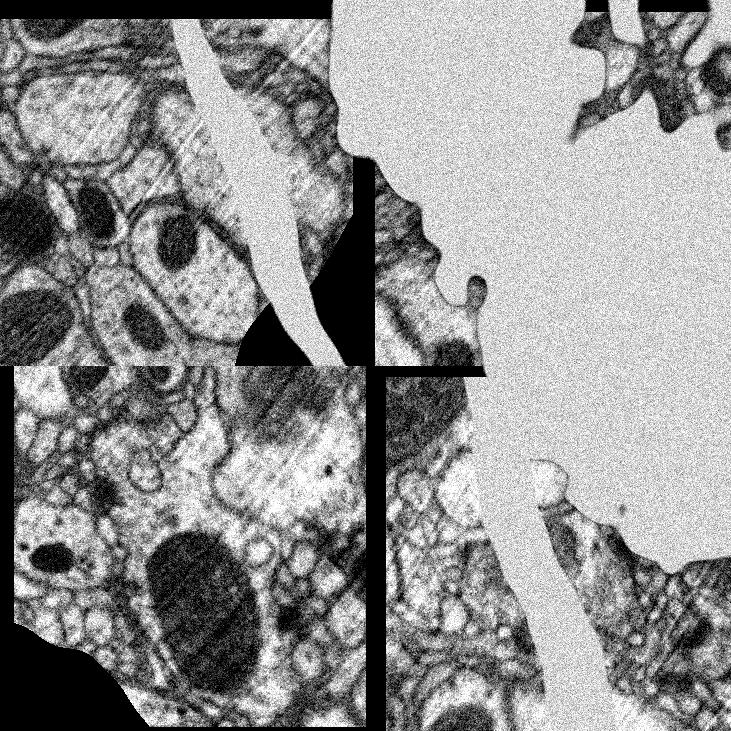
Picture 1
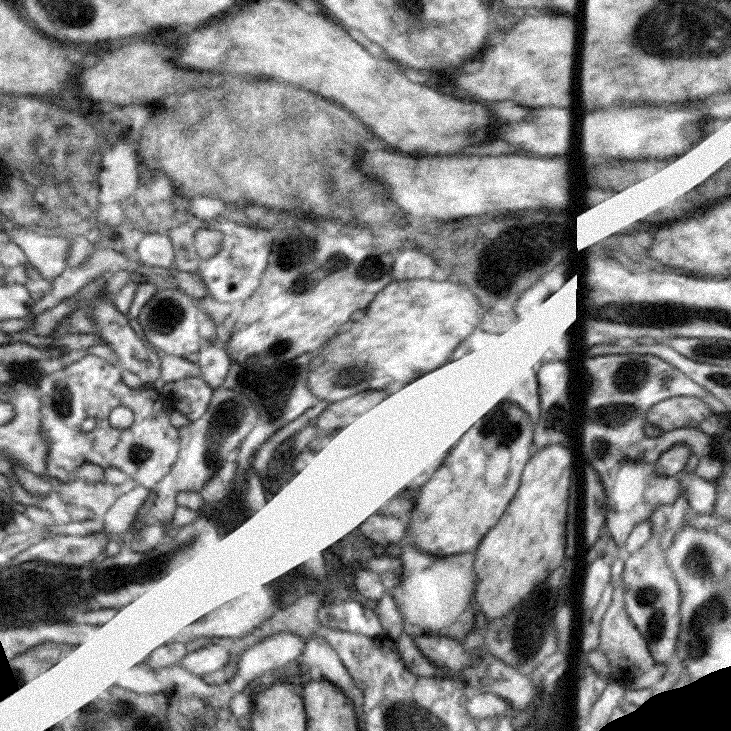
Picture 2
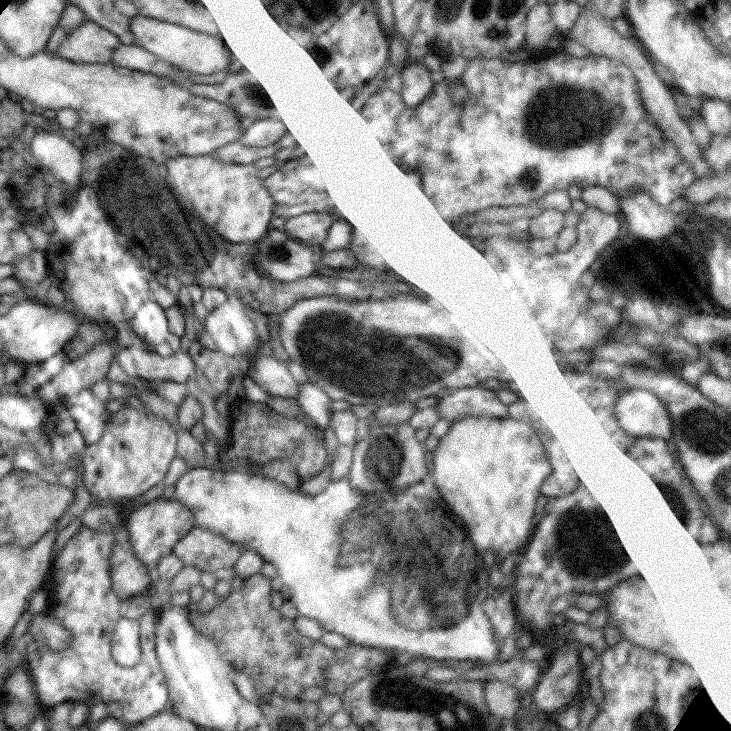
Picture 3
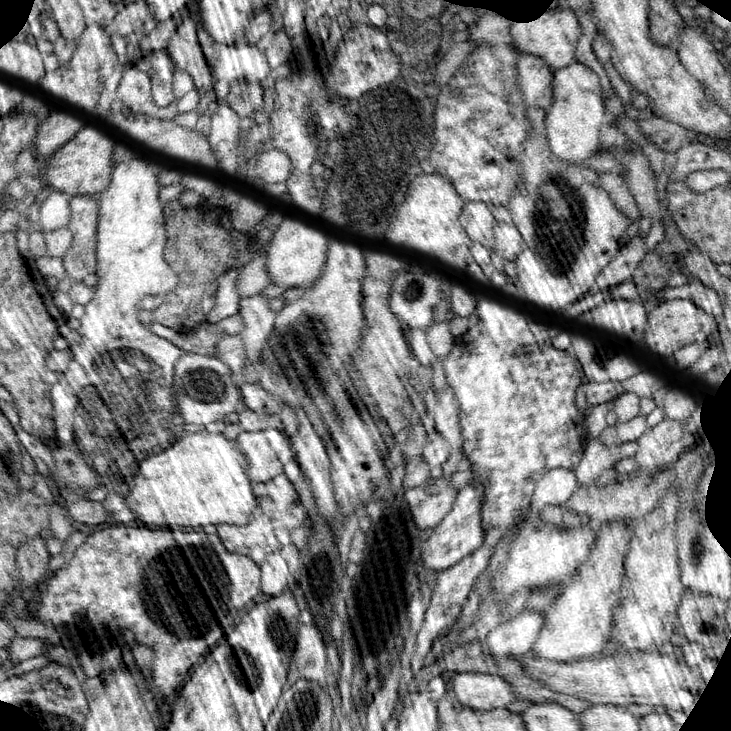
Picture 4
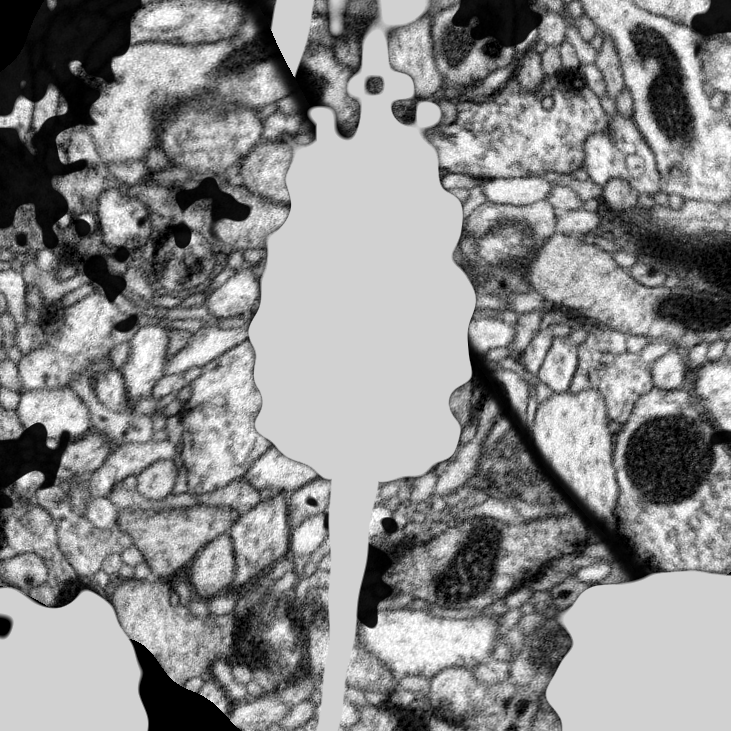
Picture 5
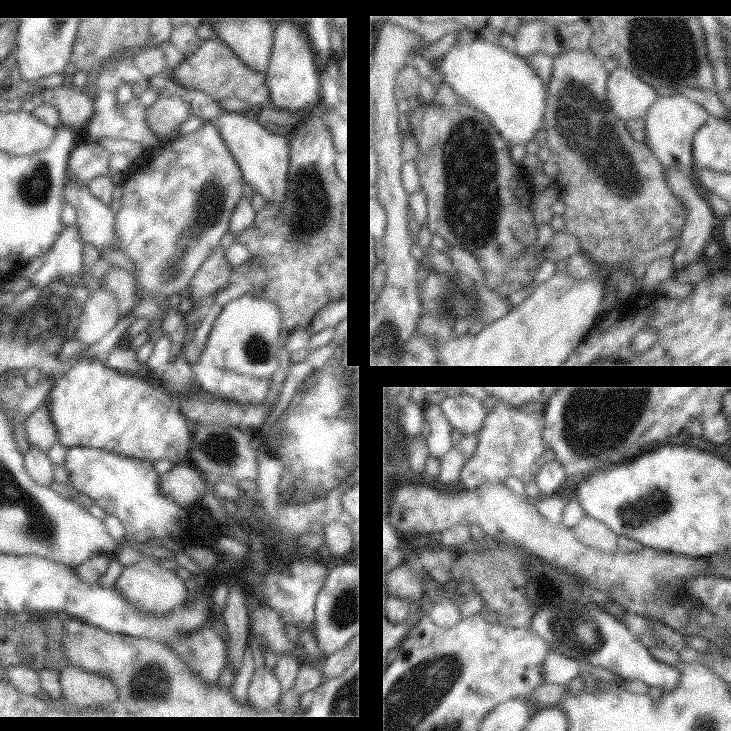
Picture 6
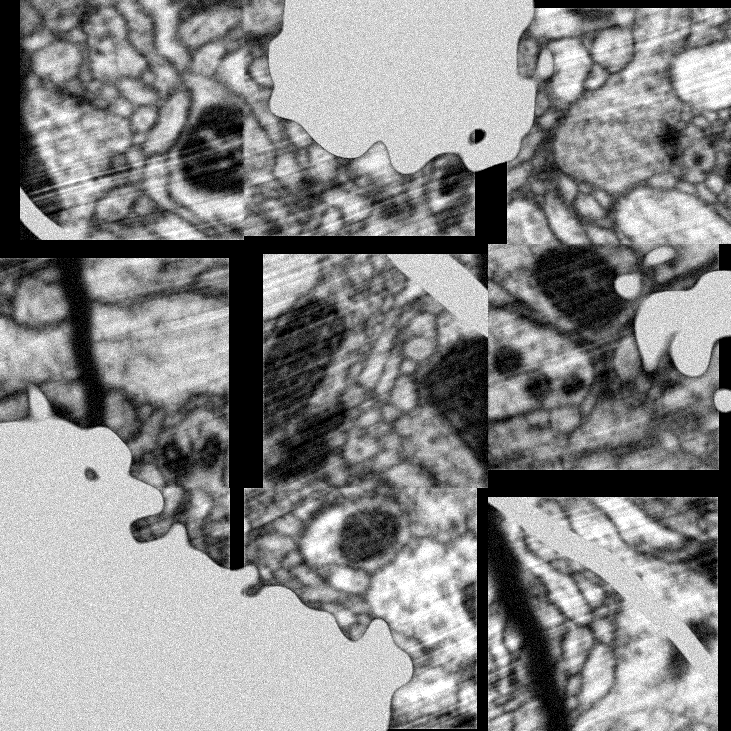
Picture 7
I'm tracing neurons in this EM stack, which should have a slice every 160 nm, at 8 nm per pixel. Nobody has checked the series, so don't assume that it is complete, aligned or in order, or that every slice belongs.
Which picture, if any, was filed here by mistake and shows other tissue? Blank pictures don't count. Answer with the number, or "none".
2

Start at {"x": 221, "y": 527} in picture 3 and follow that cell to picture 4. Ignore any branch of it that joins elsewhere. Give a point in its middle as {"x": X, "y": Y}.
{"x": 118, "y": 403}

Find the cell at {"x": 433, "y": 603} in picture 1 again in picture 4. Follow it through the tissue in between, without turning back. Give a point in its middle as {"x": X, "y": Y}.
{"x": 80, "y": 263}

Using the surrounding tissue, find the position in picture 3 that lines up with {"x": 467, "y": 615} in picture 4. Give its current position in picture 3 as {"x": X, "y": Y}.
{"x": 706, "y": 179}

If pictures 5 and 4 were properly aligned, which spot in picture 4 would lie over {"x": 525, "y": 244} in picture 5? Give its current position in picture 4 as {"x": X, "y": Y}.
{"x": 373, "y": 409}

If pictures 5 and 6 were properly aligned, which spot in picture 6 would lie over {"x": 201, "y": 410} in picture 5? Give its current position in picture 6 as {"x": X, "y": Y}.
{"x": 149, "y": 190}

